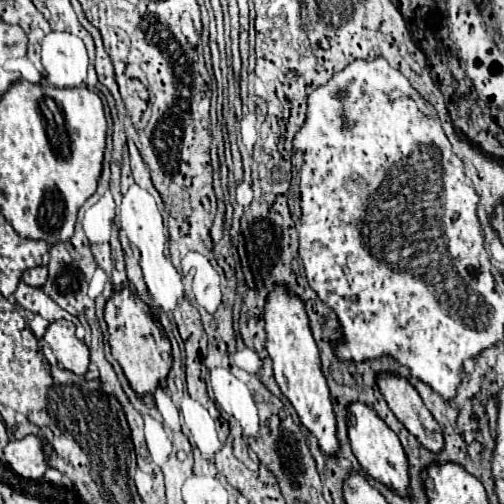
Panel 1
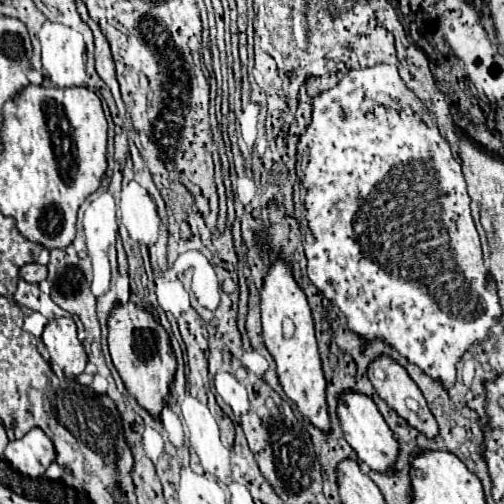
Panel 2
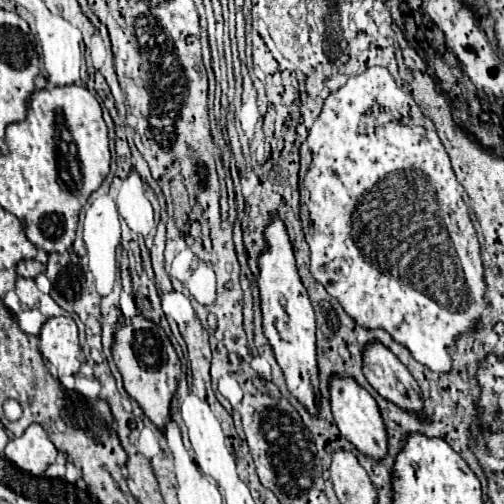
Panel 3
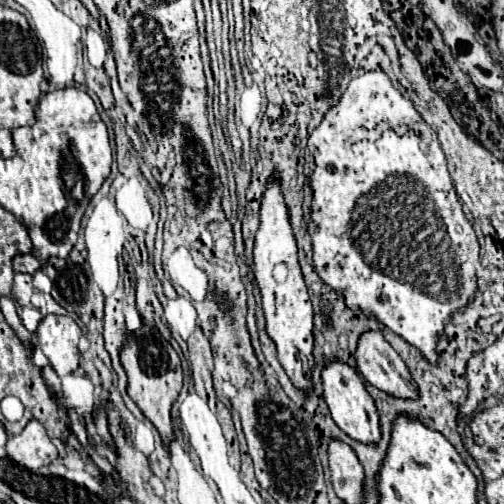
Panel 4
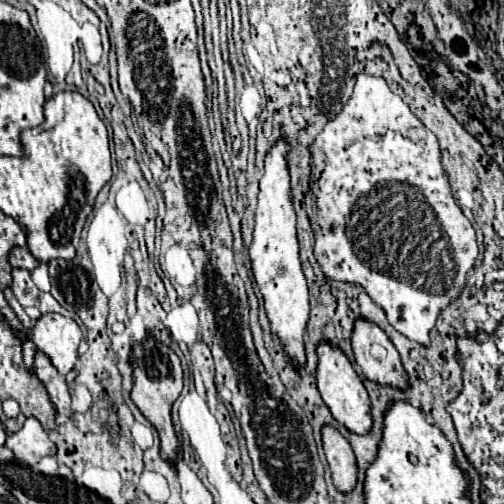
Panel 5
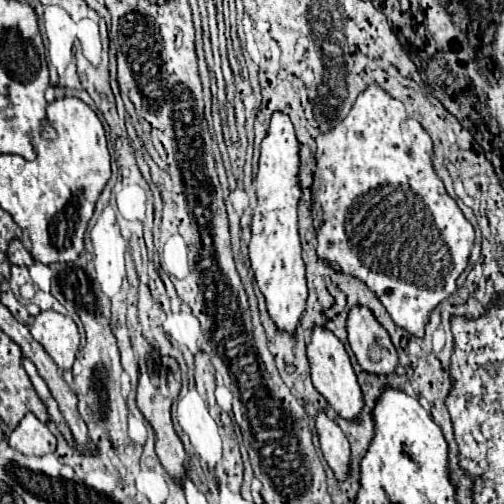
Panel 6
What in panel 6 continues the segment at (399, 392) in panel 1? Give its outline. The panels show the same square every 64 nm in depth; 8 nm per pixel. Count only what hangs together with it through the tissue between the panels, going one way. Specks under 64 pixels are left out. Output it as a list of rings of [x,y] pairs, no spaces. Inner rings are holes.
[[[364,306],[350,308],[348,312],[348,342],[360,366],[374,374],[390,374],[398,366],[396,348],[382,328],[382,324]]]

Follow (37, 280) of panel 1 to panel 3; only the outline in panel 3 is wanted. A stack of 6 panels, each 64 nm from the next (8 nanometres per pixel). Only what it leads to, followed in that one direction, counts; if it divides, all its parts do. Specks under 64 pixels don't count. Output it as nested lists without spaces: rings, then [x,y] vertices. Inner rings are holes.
[[[22,260],[18,266],[16,266],[16,272],[18,276],[24,276],[24,278],[36,278],[38,274],[44,272],[44,264],[36,262],[36,260]]]

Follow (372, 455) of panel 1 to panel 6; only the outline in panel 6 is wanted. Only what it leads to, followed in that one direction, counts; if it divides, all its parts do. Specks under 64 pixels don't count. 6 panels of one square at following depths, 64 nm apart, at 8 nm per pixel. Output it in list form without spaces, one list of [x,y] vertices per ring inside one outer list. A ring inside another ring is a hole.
[[[314,326],[310,334],[310,342],[306,344],[306,354],[310,362],[310,374],[312,374],[314,388],[326,398],[326,402],[334,408],[336,414],[340,414],[342,418],[354,420],[358,412],[362,410],[362,390],[350,366],[350,358],[344,350],[344,344],[332,332],[328,332],[328,328]]]

